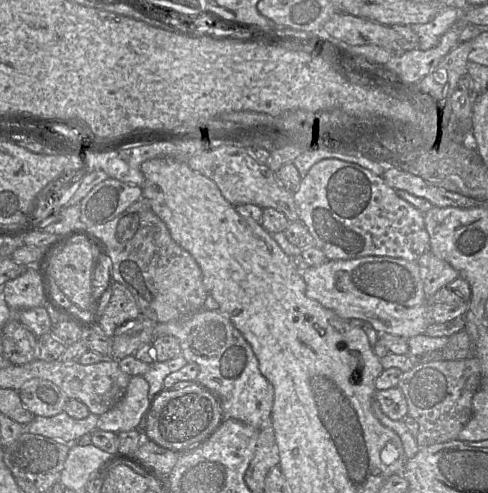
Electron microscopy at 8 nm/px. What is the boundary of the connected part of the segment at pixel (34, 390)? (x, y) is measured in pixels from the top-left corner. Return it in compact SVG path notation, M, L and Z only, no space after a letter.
M41 378L30 379L18 393L25 408L35 416L55 416L65 411L69 400L56 384Z

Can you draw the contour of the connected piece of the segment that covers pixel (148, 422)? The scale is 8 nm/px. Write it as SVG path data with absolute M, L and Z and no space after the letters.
M193 386L159 393L137 431L146 432L149 440L163 448L183 451L205 441L223 420L224 415L214 395Z

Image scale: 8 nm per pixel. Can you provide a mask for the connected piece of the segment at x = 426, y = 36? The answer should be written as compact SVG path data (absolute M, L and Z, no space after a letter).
M443 7L430 22L410 25L419 36L419 49L425 51L437 46L441 37L458 21L460 12L453 7Z

